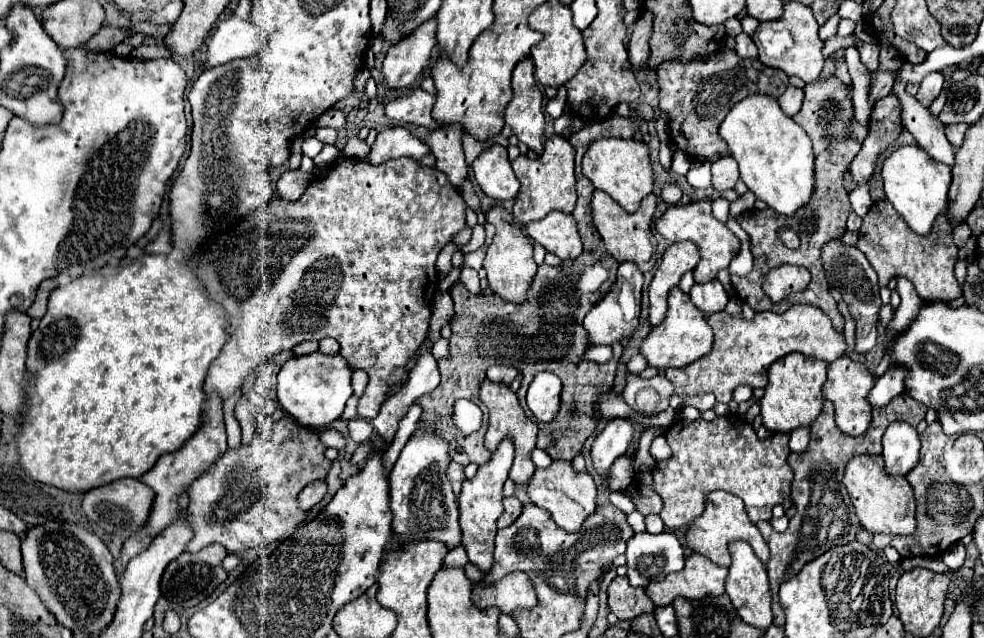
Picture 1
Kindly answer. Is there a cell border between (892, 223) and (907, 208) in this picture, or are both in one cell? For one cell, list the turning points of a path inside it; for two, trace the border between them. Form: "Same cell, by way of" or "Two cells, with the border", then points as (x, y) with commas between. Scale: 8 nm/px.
Two cells, with the border (885, 199), (892, 203), (892, 206), (903, 218), (908, 228), (913, 230), (913, 233), (921, 235), (921, 237), (931, 234), (936, 218), (945, 213)

